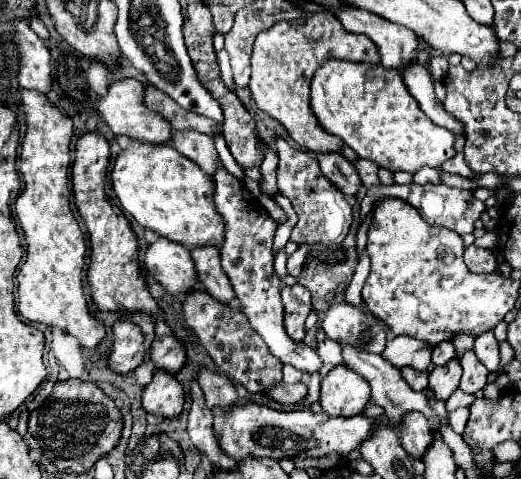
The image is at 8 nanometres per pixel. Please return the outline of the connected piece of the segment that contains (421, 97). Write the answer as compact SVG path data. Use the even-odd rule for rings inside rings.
M418 60L416 64L412 64L412 68L408 68L408 72L402 72L402 76L408 92L418 100L420 108L426 112L430 120L434 120L434 124L444 126L454 134L462 134L460 122L456 122L448 112L444 112L442 104L436 100L430 72Z

